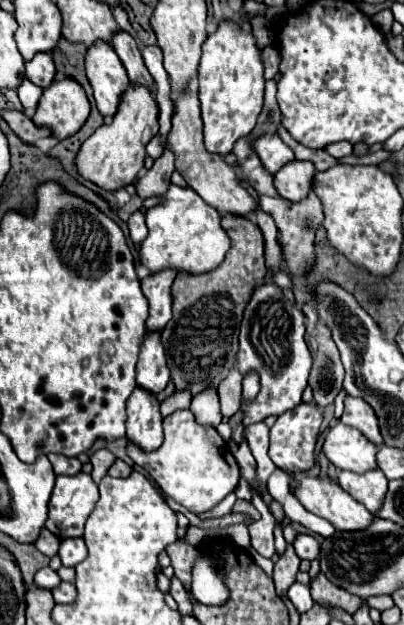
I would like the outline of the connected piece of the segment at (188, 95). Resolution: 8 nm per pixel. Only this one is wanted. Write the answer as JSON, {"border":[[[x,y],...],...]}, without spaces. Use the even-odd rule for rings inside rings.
{"border":[[[187,86],[187,90],[181,90],[181,94],[173,96],[173,118],[171,118],[171,132],[167,136],[167,150],[175,154],[175,166],[177,172],[187,180],[187,184],[219,214],[233,214],[233,216],[251,216],[259,206],[257,198],[251,196],[243,186],[241,180],[235,174],[235,168],[229,166],[223,156],[211,154],[203,146],[203,122],[199,114],[199,98],[197,98],[197,86]]]}

